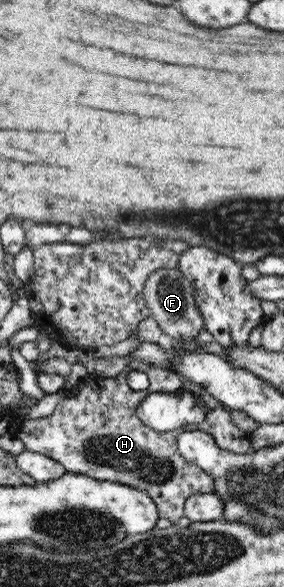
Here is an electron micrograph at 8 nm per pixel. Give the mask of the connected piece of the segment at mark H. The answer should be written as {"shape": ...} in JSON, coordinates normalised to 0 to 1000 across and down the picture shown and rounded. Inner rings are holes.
{"shape":[[[486,617],[472,622],[458,622],[444,627],[437,627],[408,642],[398,644],[363,644],[359,641],[345,641],[335,635],[310,637],[296,641],[296,659],[275,661],[271,668],[264,670],[261,675],[239,675],[232,673],[222,681],[211,681],[194,693],[194,698],[187,704],[173,709],[151,709],[144,712],[130,714],[102,714],[88,716],[77,726],[70,726],[70,734],[63,734],[63,739],[56,744],[85,753],[88,765],[99,768],[120,768],[127,772],[144,772],[148,775],[169,777],[176,782],[187,782],[190,785],[201,785],[204,789],[215,789],[229,797],[236,804],[261,804],[275,807],[296,807],[327,814],[338,814],[345,819],[387,819],[387,821],[423,821],[430,826],[454,826],[465,828],[472,833],[482,835],[500,835],[511,836],[539,852],[542,857],[549,859],[560,881],[577,881],[577,884],[592,884],[592,888],[602,888],[606,896],[627,896],[627,889],[641,881],[651,879],[648,874],[648,862],[651,862],[651,853],[669,847],[676,842],[746,842],[750,833],[754,833],[754,821],[746,816],[743,809],[732,809],[729,806],[722,807],[718,802],[711,802],[711,797],[704,794],[690,794],[690,790],[676,787],[662,787],[641,773],[634,773],[634,768],[627,768],[623,763],[623,748],[627,743],[641,736],[658,736],[669,734],[673,731],[701,731],[704,734],[722,734],[725,738],[739,739],[754,750],[761,750],[761,755],[768,756],[768,761],[775,765],[792,765],[792,767],[810,767],[817,772],[866,772],[880,770],[880,741],[870,739],[866,736],[845,733],[820,719],[817,714],[810,712],[810,698],[803,695],[789,695],[789,692],[768,692],[764,695],[754,695],[750,698],[732,698],[722,695],[718,685],[708,683],[708,676],[690,675],[690,681],[711,688],[711,695],[718,695],[718,702],[725,702],[725,710],[718,710],[718,717],[711,721],[697,721],[680,724],[676,727],[669,724],[655,724],[648,727],[634,727],[620,731],[616,734],[599,734],[599,736],[556,736],[542,734],[532,727],[521,727],[518,724],[507,724],[500,721],[500,716],[482,709],[482,690],[514,676],[525,670],[542,670],[542,668],[585,668],[585,670],[606,670],[616,668],[627,661],[637,659],[637,644],[627,642],[627,637],[613,634],[613,630],[592,630],[592,627],[563,627],[556,624],[535,624],[535,620],[507,620],[507,617]],[[465,624],[479,632],[504,632],[521,639],[525,646],[525,658],[504,664],[504,666],[475,666],[472,663],[458,661],[451,658],[451,651],[444,651],[444,641],[458,632],[465,630]]]}

